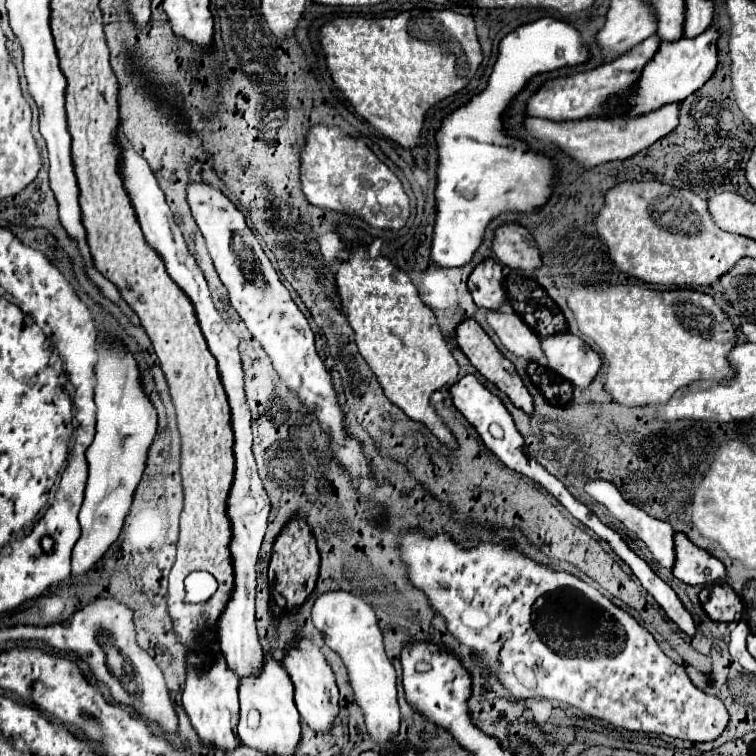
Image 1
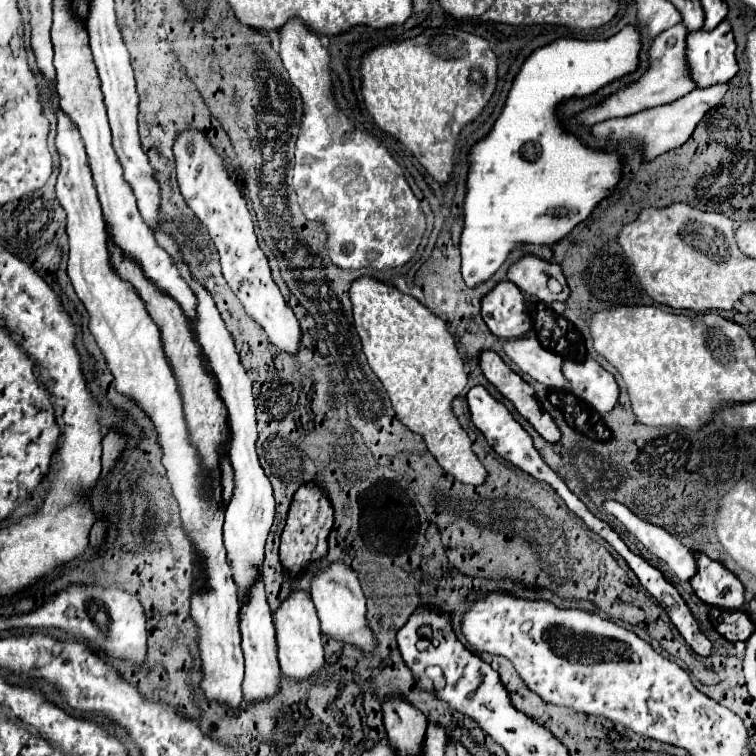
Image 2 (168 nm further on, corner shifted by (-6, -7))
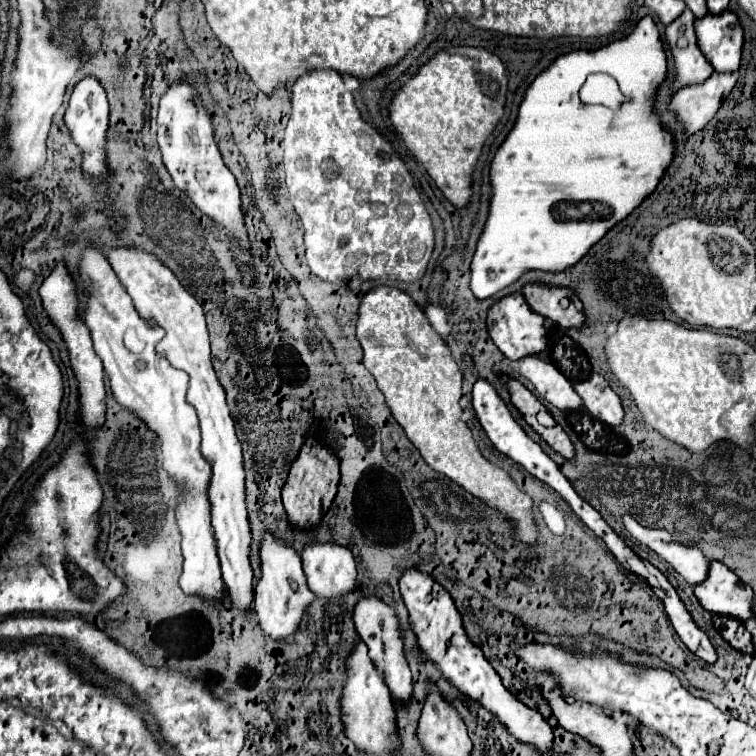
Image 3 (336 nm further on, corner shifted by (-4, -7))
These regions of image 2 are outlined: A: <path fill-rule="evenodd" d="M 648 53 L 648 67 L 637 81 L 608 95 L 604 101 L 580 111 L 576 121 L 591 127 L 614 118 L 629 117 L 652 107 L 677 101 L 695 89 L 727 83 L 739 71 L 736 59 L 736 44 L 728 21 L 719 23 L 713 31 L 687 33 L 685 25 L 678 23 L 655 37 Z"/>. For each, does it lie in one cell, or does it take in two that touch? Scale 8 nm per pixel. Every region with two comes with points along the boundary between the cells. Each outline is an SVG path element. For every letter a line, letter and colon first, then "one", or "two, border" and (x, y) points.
A: two, border (688, 33), (685, 39), (685, 63), (688, 67), (689, 77), (695, 87)

